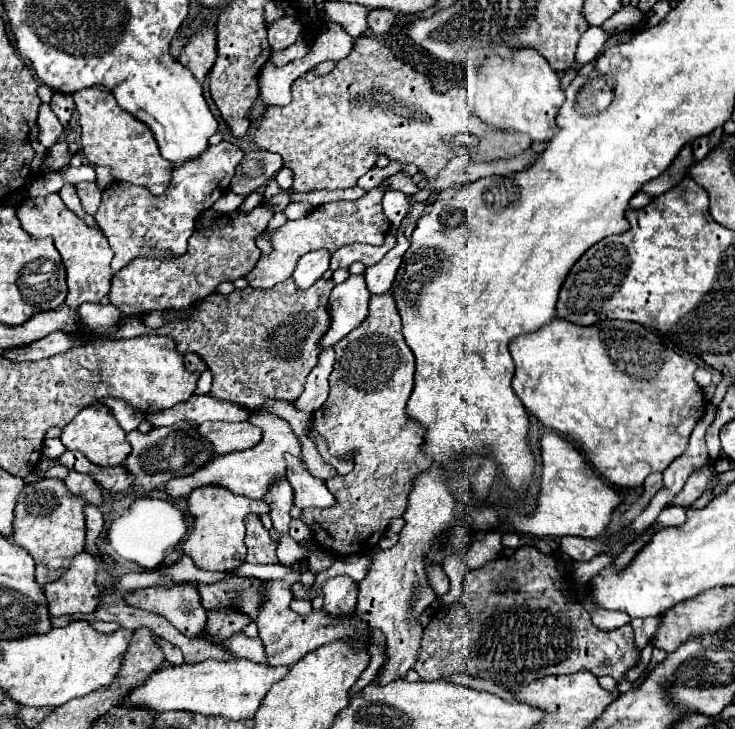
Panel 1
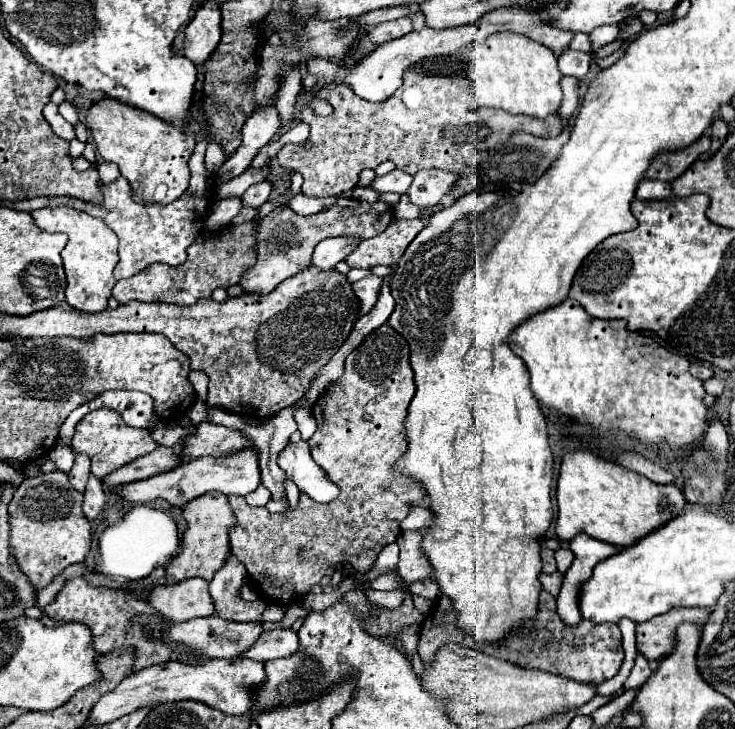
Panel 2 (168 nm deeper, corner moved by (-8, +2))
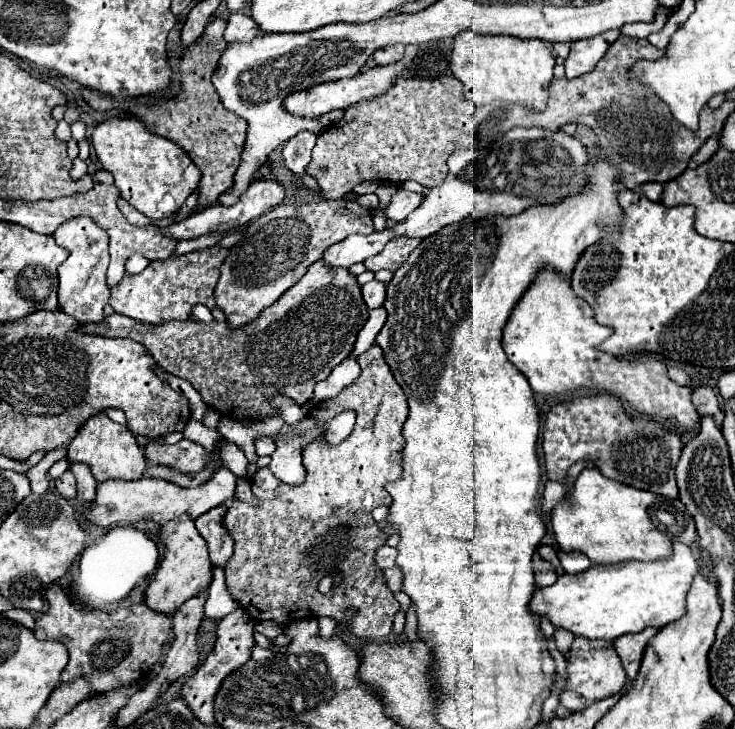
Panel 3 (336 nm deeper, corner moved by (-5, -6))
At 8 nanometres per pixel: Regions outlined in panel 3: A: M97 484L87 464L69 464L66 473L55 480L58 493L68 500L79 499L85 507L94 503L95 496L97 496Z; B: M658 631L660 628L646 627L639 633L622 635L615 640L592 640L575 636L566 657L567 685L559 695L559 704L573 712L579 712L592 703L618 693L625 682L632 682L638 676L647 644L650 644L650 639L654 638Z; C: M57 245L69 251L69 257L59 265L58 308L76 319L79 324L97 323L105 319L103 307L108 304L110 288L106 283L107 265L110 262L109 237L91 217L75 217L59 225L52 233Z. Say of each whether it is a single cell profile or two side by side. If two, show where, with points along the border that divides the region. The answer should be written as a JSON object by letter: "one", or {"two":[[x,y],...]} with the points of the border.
{"A":{"two":[[68,470],[74,475],[76,480],[76,497]]},"B":{"two":[[613,640],[614,651],[628,680]]},"C":"one"}

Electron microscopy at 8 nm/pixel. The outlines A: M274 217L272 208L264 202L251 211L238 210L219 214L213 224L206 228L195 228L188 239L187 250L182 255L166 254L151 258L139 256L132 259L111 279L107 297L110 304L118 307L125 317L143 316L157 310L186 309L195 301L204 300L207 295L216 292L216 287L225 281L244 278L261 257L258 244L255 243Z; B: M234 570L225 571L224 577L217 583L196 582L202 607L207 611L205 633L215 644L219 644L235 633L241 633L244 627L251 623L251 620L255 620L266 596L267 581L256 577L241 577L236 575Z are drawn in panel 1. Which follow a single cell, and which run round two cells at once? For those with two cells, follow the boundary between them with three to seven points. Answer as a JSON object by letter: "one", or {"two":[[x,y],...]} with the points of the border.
{"A":"one","B":{"two":[[207,612],[214,609],[226,610],[231,608],[245,614],[250,620]]}}

